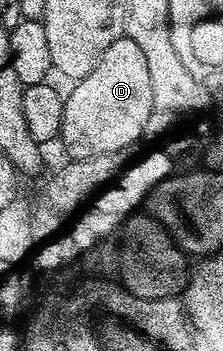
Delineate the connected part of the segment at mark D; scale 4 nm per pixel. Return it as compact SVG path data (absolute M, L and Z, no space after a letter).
M126 37L113 41L105 49L101 61L89 77L78 80L63 100L63 120L59 139L71 159L101 157L101 153L117 153L140 139L145 121L156 111L153 85L149 78L149 64L137 41Z

